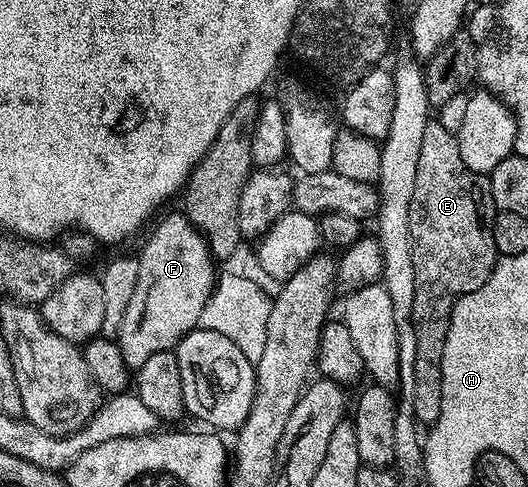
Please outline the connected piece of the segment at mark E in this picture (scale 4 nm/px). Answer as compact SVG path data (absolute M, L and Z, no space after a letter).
M437 121L425 125L421 140L421 157L417 161L417 181L413 181L413 197L409 201L409 233L413 233L413 321L417 333L417 362L414 370L413 413L420 424L430 425L441 417L441 361L445 357L445 337L449 333L451 310L463 295L473 293L489 281L499 250L493 241L496 217L491 180L478 175L461 161L459 136Z

